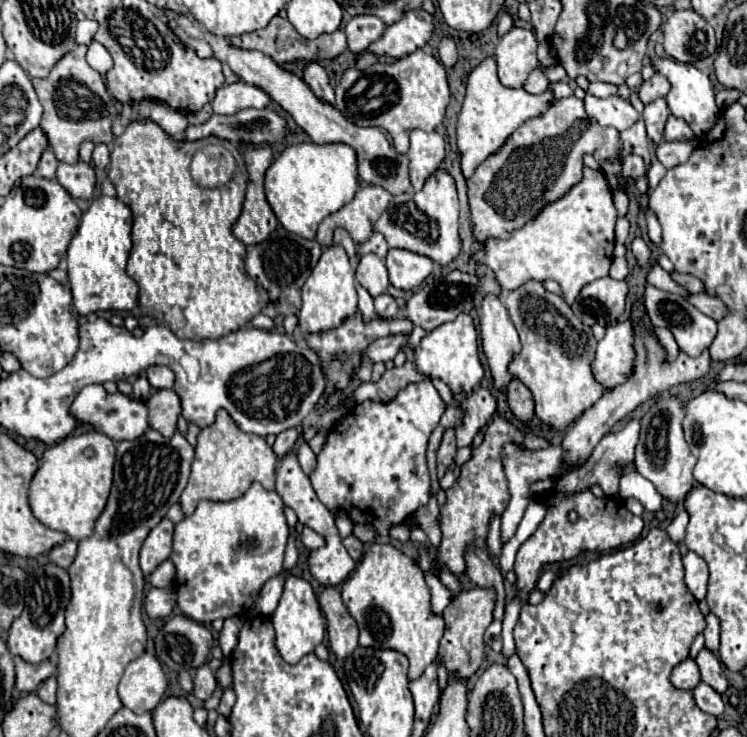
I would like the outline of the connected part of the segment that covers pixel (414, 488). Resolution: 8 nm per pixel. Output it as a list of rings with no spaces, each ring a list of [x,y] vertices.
[[[411,383],[389,403],[365,401],[355,405],[329,431],[327,443],[317,455],[317,467],[309,475],[319,501],[331,511],[343,511],[353,525],[373,525],[381,541],[389,539],[389,529],[405,523],[419,507],[429,501],[429,467],[425,459],[427,441],[445,411],[445,401],[439,397],[433,383]]]

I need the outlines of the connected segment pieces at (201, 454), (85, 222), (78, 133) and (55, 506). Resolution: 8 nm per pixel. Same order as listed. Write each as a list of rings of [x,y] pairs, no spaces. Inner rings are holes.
[[[219,409],[215,423],[201,429],[197,435],[191,477],[179,499],[183,513],[191,515],[201,499],[213,499],[213,501],[239,499],[241,495],[245,495],[245,491],[253,481],[259,481],[265,489],[273,489],[275,465],[277,465],[277,455],[267,445],[267,441],[259,435],[241,431],[229,413],[225,409]]]
[[[99,195],[83,213],[73,243],[67,249],[67,273],[73,305],[79,315],[95,311],[133,311],[139,305],[139,287],[125,273],[131,249],[131,211],[117,197]]]
[[[77,45],[73,51],[69,51],[55,63],[55,67],[51,69],[51,73],[45,79],[33,79],[33,87],[43,105],[41,129],[45,131],[55,157],[69,165],[75,165],[79,161],[79,147],[83,141],[111,143],[113,141],[111,127],[113,119],[117,117],[117,109],[105,89],[105,81],[91,65],[87,65],[85,53],[87,53],[87,47]],[[69,81],[77,81],[77,83],[85,85],[91,93],[87,93],[87,97],[81,101],[67,99]]]
[[[97,431],[69,435],[43,453],[41,467],[29,487],[29,505],[33,515],[49,529],[67,533],[73,541],[93,535],[93,525],[105,509],[113,483],[115,445]]]

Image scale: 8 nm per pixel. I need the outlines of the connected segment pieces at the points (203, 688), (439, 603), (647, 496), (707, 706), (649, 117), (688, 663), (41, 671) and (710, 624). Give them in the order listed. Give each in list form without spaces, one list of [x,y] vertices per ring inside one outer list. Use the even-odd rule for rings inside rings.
[[[201,665],[193,677],[193,695],[201,701],[207,701],[213,695],[215,687],[217,683],[215,683],[213,671],[209,669],[209,665]]]
[[[427,581],[431,587],[431,605],[435,613],[443,613],[443,609],[449,605],[451,601],[451,591],[441,583],[441,581]]]
[[[631,471],[631,473],[625,473],[621,477],[621,489],[619,489],[621,497],[627,499],[627,497],[633,497],[637,499],[647,511],[659,511],[661,505],[663,505],[663,497],[655,491],[653,483],[649,483],[643,475],[639,475],[637,471]]]
[[[699,683],[695,689],[693,689],[693,695],[695,695],[695,701],[697,701],[697,707],[709,715],[721,715],[723,709],[725,709],[725,701],[723,697],[713,689],[709,687],[707,683]]]
[[[655,99],[653,103],[645,105],[645,111],[641,113],[647,125],[647,135],[651,141],[661,143],[663,141],[663,129],[665,129],[665,121],[671,115],[667,101],[665,99]]]
[[[685,659],[681,661],[677,667],[673,667],[671,671],[671,683],[677,689],[693,689],[697,683],[701,681],[699,677],[699,669],[697,663],[693,659]]]
[[[15,657],[13,661],[15,661],[15,673],[17,673],[15,675],[15,689],[25,691],[25,693],[35,691],[55,671],[55,665],[51,661],[43,661],[37,665],[25,663],[21,657]]]
[[[709,613],[705,619],[707,619],[707,627],[703,631],[703,635],[705,635],[705,647],[709,651],[717,653],[717,649],[719,649],[719,631],[721,631],[719,619],[713,613]]]

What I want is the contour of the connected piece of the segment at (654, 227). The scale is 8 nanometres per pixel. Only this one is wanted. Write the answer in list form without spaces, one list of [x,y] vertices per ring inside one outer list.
[[[649,211],[649,213],[647,213],[647,225],[649,225],[649,239],[659,247],[659,245],[661,245],[661,241],[663,241],[663,237],[661,237],[661,225],[657,223],[657,219],[655,219],[653,211]]]

